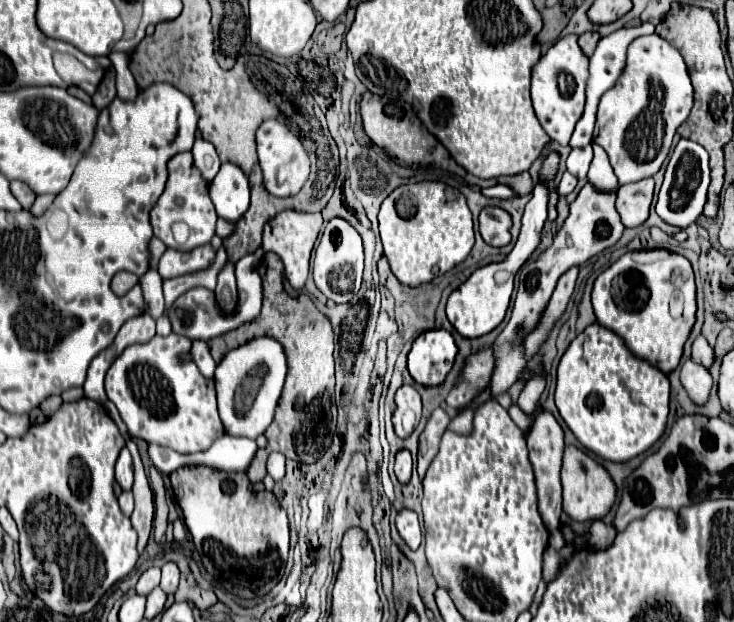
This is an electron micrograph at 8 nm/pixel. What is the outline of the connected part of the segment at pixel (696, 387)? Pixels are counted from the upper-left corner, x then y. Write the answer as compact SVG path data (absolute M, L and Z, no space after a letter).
M691 358L681 366L681 384L695 404L699 404L699 406L707 404L709 392L713 386L711 374L703 366L691 362Z

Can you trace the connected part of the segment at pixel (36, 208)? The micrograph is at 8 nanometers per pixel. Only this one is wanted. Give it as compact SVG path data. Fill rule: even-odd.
M43 194L43 196L37 196L37 200L35 200L35 204L31 206L31 212L35 214L35 216L41 216L51 204L53 204L53 200L55 200L55 196L53 194Z

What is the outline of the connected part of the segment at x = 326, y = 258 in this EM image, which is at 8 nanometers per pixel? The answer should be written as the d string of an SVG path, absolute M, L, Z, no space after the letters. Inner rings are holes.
M333 218L327 222L321 242L315 250L315 268L313 268L317 288L333 302L349 302L361 286L363 276L363 244L359 232L343 218ZM355 234L355 236L353 236ZM357 260L357 262L355 262Z

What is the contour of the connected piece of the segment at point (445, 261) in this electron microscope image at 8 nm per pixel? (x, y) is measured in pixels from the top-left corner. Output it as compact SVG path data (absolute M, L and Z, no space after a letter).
M415 182L395 188L389 198L383 200L379 210L379 232L391 270L403 284L419 286L431 282L467 258L473 248L473 220L459 190L443 182Z

